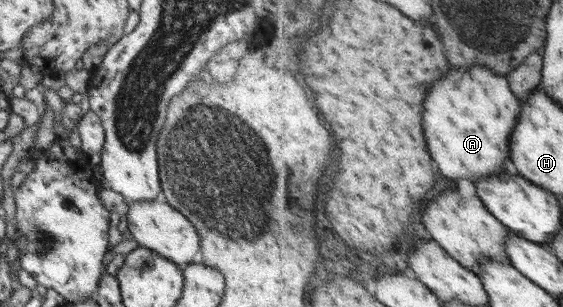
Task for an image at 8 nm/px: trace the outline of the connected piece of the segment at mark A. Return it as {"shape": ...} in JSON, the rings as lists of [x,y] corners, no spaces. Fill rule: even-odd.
{"shape":[[[472,67],[469,71],[451,70],[449,76],[433,86],[425,100],[425,134],[439,170],[455,183],[463,178],[475,183],[512,169],[509,144],[522,109],[506,74],[484,67]]]}

